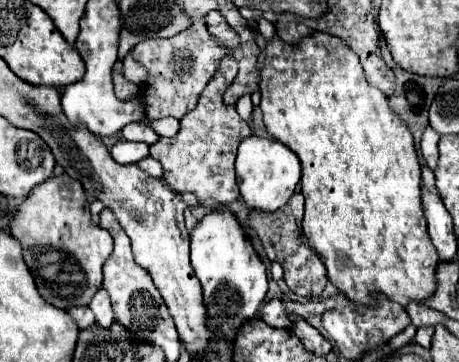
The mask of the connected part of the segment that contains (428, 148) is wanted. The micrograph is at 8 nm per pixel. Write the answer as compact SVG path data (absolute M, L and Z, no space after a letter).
M428 125L422 135L422 157L430 169L436 169L438 163L438 141L440 141L440 133L432 131L432 127Z

